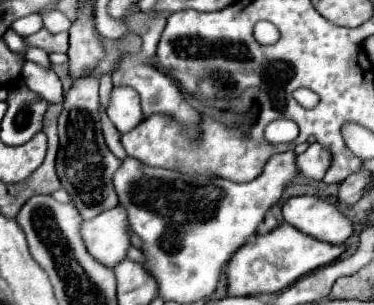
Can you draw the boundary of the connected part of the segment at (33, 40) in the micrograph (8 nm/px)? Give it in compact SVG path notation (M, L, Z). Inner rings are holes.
M41 28L39 32L27 36L25 42L27 42L27 46L41 48L47 54L51 54L51 52L67 52L67 46L69 46L67 38L69 38L67 34L51 34L49 30Z

